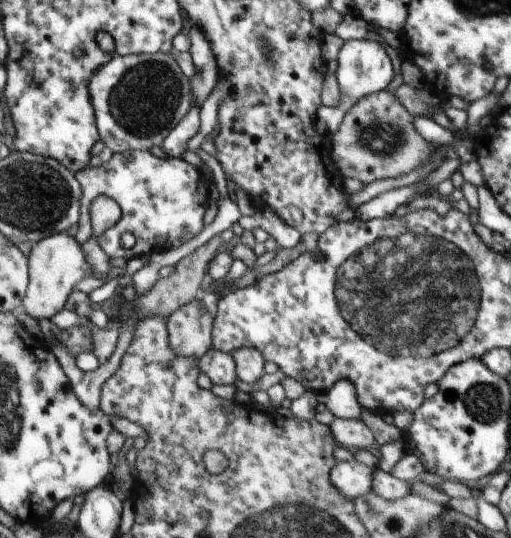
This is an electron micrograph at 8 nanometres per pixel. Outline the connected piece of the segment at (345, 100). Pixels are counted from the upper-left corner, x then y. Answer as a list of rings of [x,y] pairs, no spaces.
[[[350,39],[343,43],[339,51],[336,78],[340,88],[340,102],[335,108],[322,108],[320,117],[316,119],[315,126],[320,134],[331,137],[337,132],[338,126],[343,120],[344,114],[361,98],[367,98],[375,92],[386,90],[393,80],[394,72],[391,59],[383,44],[375,40]]]

